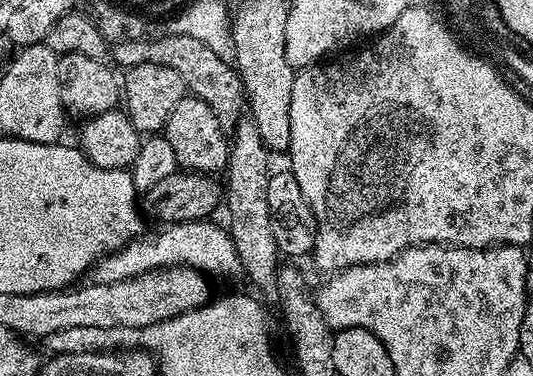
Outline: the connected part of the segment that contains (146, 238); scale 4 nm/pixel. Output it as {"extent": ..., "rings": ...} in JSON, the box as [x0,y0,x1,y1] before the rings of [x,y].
{"extent":[93,221,240,283],"rings":[[[215,221],[194,223],[172,223],[164,226],[156,235],[144,233],[133,242],[127,243],[119,251],[103,256],[93,268],[96,283],[116,283],[122,279],[132,279],[150,271],[161,271],[164,267],[192,267],[208,277],[214,275],[240,274],[237,249],[231,240],[230,230],[221,228]]]}

